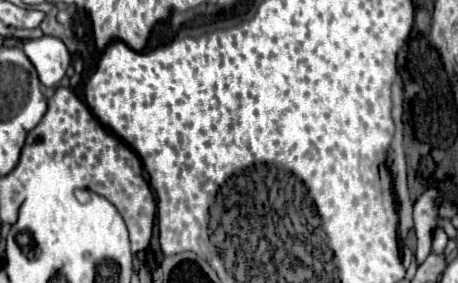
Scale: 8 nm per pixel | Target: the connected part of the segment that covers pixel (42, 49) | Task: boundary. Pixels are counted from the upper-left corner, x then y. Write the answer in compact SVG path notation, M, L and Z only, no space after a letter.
M53 36L27 40L23 44L23 52L33 62L41 84L47 88L55 88L59 80L65 76L67 66L71 64L71 56L65 44Z

